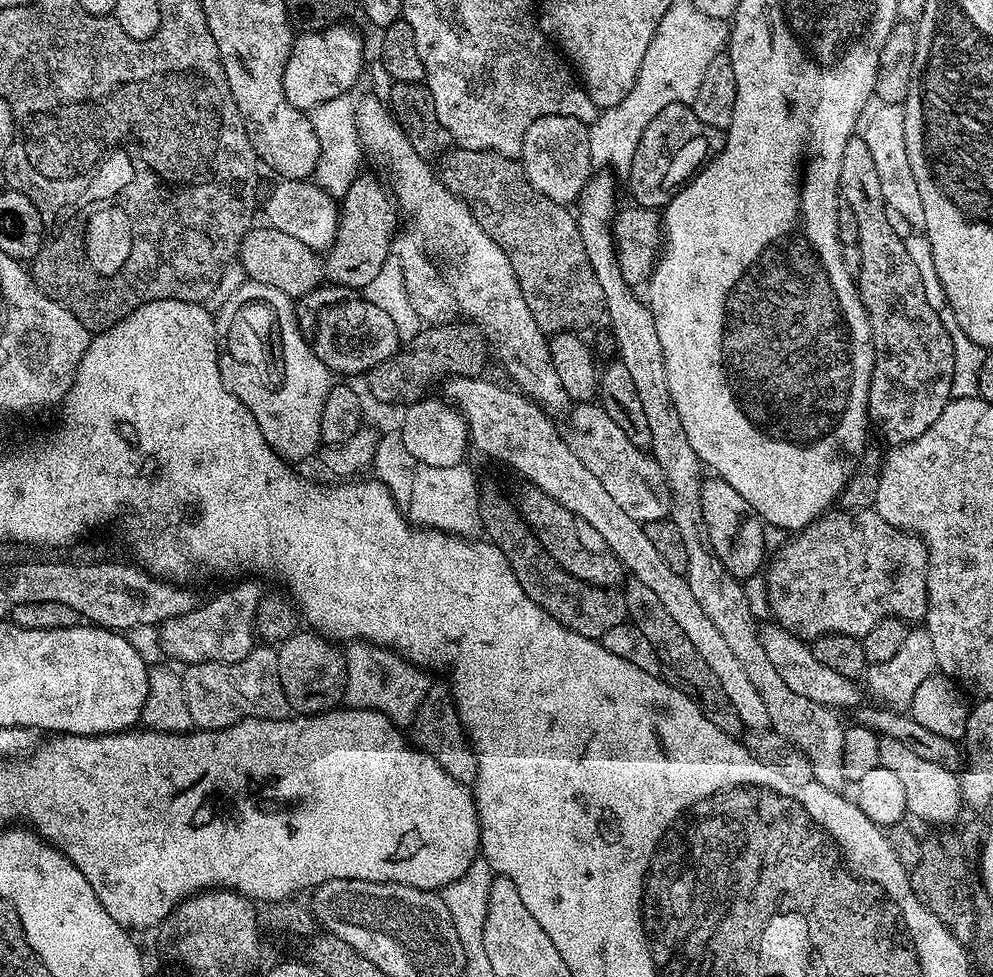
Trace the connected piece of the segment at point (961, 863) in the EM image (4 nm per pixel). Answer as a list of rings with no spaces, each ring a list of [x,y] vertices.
[[[936,830],[923,837],[918,866],[910,869],[912,889],[918,902],[922,902],[922,906],[926,906],[926,910],[930,910],[930,914],[934,914],[938,922],[946,925],[950,934],[954,934],[960,944],[968,946],[971,945],[975,932],[972,901],[974,884],[971,874],[968,873],[969,857],[962,850],[960,837],[956,834],[951,836],[948,832],[951,831]]]

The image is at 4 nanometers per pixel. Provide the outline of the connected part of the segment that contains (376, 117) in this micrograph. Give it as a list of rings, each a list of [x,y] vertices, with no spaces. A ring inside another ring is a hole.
[[[368,94],[364,101],[361,99],[356,105],[356,125],[363,155],[367,159],[369,156],[378,167],[384,168],[385,174],[388,175],[387,187],[399,211],[403,215],[405,212],[416,223],[417,230],[424,235],[423,243],[427,251],[437,261],[445,260],[448,263],[446,266],[443,265],[442,271],[445,280],[452,288],[459,311],[465,312],[468,315],[465,317],[484,333],[484,338],[488,341],[495,359],[497,356],[504,363],[509,378],[517,384],[513,385],[533,403],[539,405],[544,412],[567,413],[570,408],[570,397],[562,386],[562,378],[558,378],[558,370],[552,361],[549,337],[540,329],[538,322],[534,322],[534,314],[530,314],[530,306],[526,306],[526,298],[522,298],[522,286],[518,286],[518,278],[514,274],[514,266],[510,266],[510,258],[506,258],[498,242],[494,242],[490,234],[486,234],[486,230],[478,226],[466,201],[458,199],[434,171],[433,165],[422,159],[418,150],[414,150],[414,146],[410,146],[410,138],[406,138],[406,134],[398,126],[398,122],[392,116],[391,108],[385,101],[376,99],[372,94]]]

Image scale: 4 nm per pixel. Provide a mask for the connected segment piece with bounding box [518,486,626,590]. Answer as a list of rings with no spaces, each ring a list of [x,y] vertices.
[[[524,486],[520,492],[518,511],[520,517],[528,523],[530,530],[538,538],[540,545],[546,550],[546,554],[550,554],[550,558],[554,558],[554,562],[558,562],[558,566],[562,566],[562,570],[566,570],[582,582],[599,588],[616,590],[625,583],[624,563],[618,557],[609,551],[586,550],[586,546],[582,546],[582,542],[578,542],[578,534],[574,534],[572,529],[574,518],[570,514],[570,510],[566,510],[566,506],[562,506],[562,502],[554,502],[554,498],[550,498],[540,488]]]

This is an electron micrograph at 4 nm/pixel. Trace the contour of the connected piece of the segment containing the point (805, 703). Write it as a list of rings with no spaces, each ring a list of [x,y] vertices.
[[[596,174],[588,181],[588,185],[580,191],[578,201],[578,234],[582,234],[582,246],[586,250],[586,258],[590,258],[590,266],[594,266],[594,278],[598,278],[598,286],[602,286],[602,298],[604,299],[604,312],[608,324],[612,327],[612,336],[616,339],[618,359],[626,366],[630,373],[630,379],[638,390],[638,398],[642,401],[642,411],[646,414],[646,422],[650,426],[650,455],[656,459],[658,466],[662,466],[664,477],[668,483],[668,489],[672,495],[672,507],[670,518],[674,526],[678,526],[678,534],[682,537],[682,543],[686,546],[686,570],[682,573],[688,580],[690,591],[694,593],[694,599],[702,606],[702,611],[714,622],[714,627],[722,633],[722,639],[730,645],[730,651],[738,657],[742,670],[746,670],[750,682],[754,682],[754,690],[762,698],[766,706],[766,714],[771,731],[776,732],[784,740],[787,740],[801,757],[806,761],[806,768],[810,771],[811,779],[818,781],[822,786],[830,790],[840,792],[845,787],[844,771],[842,770],[842,738],[844,737],[845,725],[833,709],[822,706],[818,702],[810,702],[810,698],[802,698],[782,682],[778,670],[770,666],[770,658],[766,656],[766,650],[762,650],[760,641],[760,628],[758,620],[752,616],[750,606],[747,605],[746,594],[743,593],[743,583],[731,576],[722,566],[718,554],[714,554],[714,546],[710,546],[708,527],[702,518],[702,506],[700,505],[700,485],[702,483],[702,465],[698,454],[694,454],[694,446],[686,438],[686,430],[682,430],[682,418],[678,418],[678,410],[674,410],[674,398],[670,398],[670,382],[666,382],[666,362],[662,354],[662,342],[658,342],[658,326],[654,326],[654,314],[643,299],[636,297],[637,289],[622,278],[622,270],[618,266],[616,257],[616,243],[612,237],[611,223],[618,211],[616,204],[616,192],[612,189],[613,177],[608,174]]]

